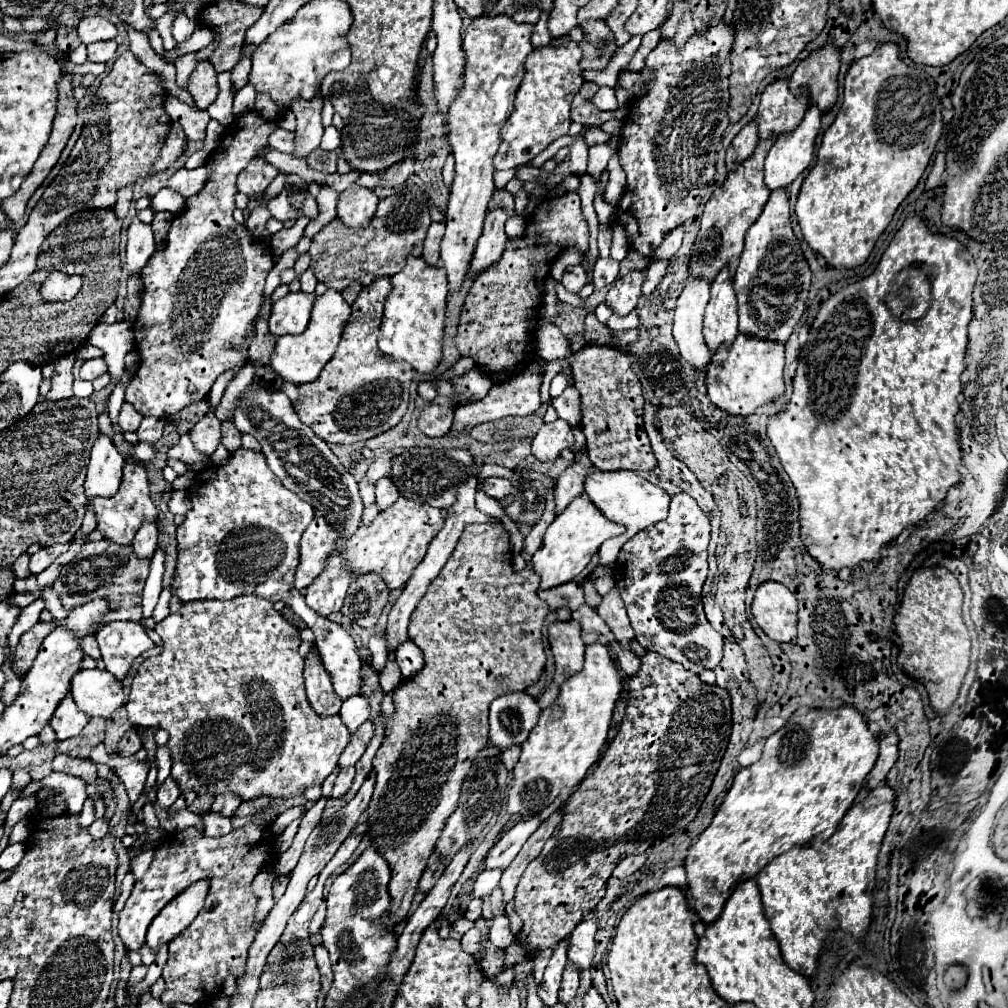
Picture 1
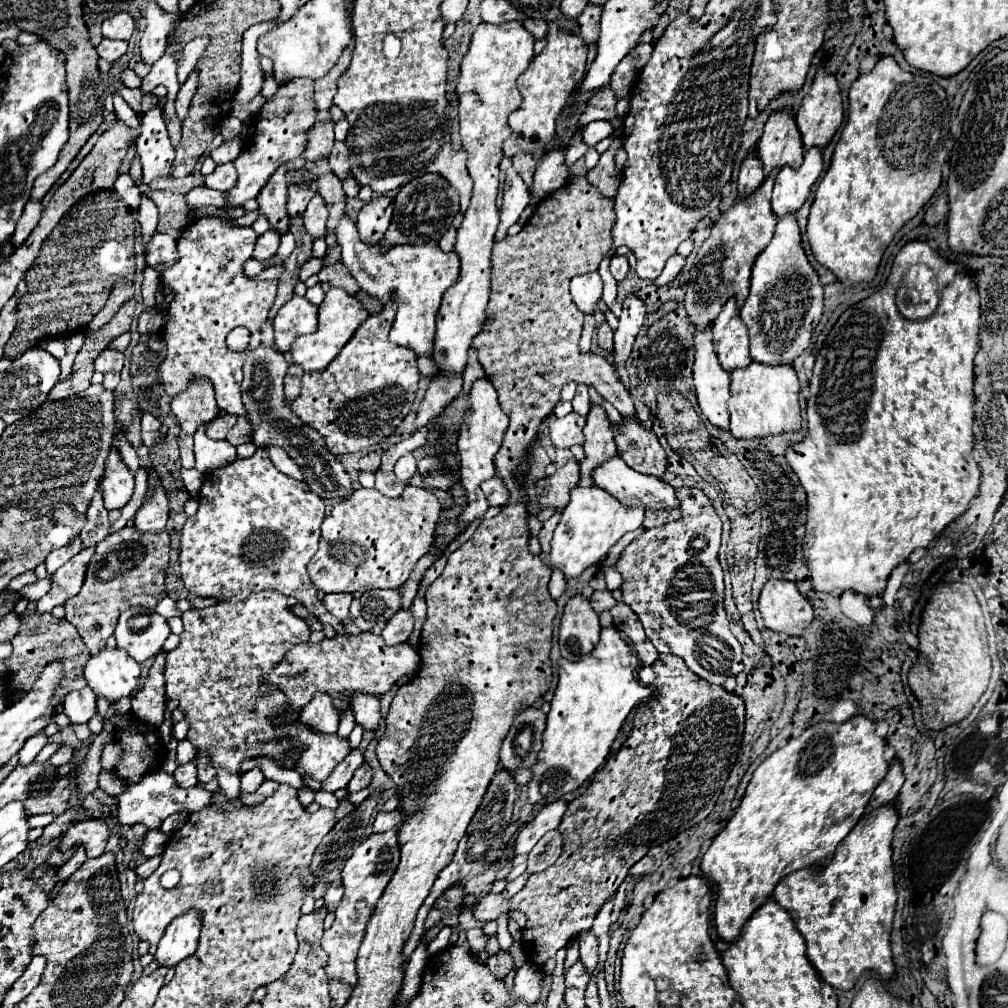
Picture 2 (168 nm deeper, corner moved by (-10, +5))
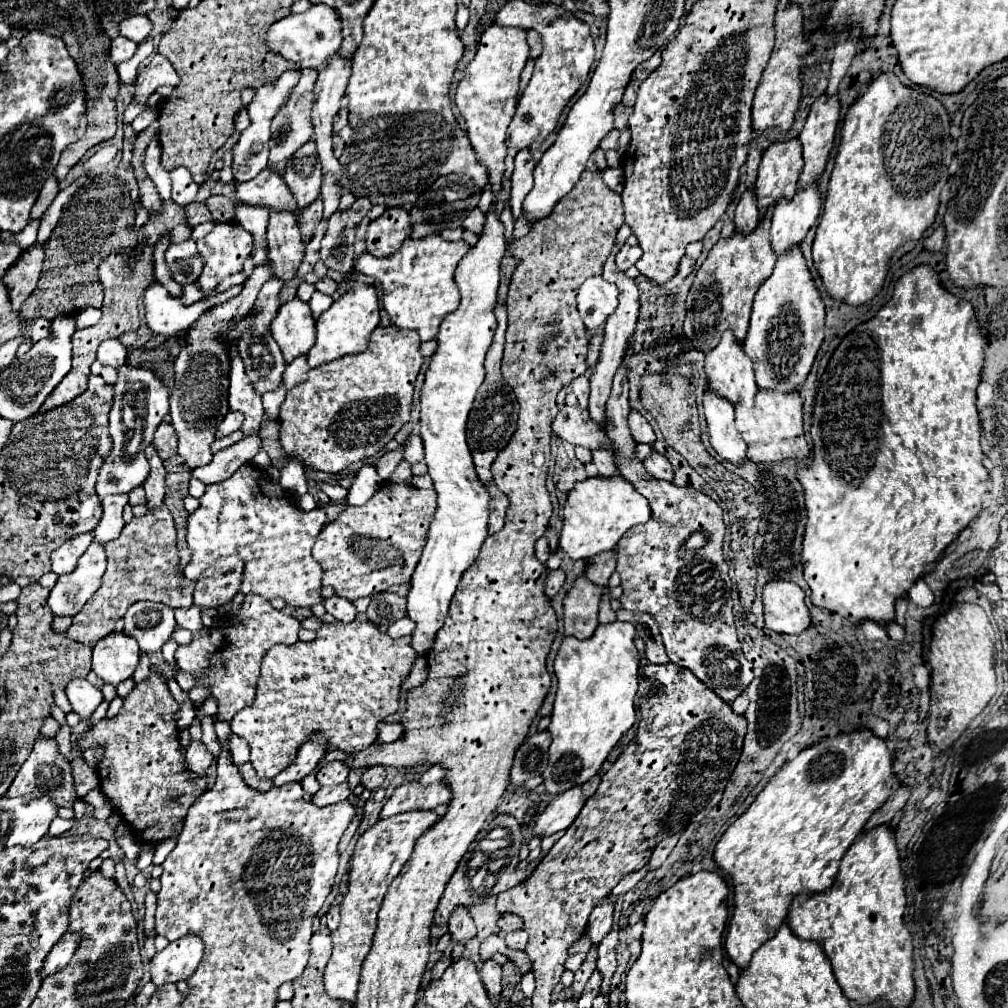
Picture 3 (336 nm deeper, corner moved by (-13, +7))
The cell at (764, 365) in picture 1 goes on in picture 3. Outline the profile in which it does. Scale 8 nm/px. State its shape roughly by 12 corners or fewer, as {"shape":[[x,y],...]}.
{"shape":[[758,391],[736,405],[754,463],[806,459],[802,399]]}

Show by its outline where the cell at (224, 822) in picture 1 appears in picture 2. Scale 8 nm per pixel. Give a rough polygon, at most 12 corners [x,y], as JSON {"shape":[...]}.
{"shape":[[165,771],[127,785],[119,823],[159,829],[171,813],[213,807],[201,785],[181,789]]}

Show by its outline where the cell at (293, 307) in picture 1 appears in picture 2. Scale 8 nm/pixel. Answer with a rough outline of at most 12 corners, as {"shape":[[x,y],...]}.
{"shape":[[287,301],[273,319],[275,347],[289,351],[299,335],[315,333],[317,307]]}

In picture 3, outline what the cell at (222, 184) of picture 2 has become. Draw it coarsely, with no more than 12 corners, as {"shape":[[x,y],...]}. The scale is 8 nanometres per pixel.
{"shape":[[266,167],[248,183],[234,181],[250,205],[300,215],[282,175]]}

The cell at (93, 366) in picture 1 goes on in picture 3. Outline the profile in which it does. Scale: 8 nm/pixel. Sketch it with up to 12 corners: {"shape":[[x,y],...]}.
{"shape":[[106,339],[98,347],[102,365],[126,363],[126,347],[118,339]]}

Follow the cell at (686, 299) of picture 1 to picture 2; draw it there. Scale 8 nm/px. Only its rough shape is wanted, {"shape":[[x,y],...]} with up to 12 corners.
{"shape":[[711,327],[693,333],[695,393],[703,415],[729,429],[729,373]]}

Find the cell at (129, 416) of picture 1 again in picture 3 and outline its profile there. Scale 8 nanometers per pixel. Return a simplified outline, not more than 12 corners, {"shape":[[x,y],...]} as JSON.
{"shape":[[160,423],[154,447],[162,459],[176,455],[178,437],[170,423]]}

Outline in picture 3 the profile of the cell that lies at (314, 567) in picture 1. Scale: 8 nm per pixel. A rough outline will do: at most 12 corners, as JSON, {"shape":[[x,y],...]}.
{"shape":[[384,483],[312,549],[354,601],[408,583],[434,489]]}

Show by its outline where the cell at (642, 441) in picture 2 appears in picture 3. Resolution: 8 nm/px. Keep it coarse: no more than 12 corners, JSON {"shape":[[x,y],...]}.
{"shape":[[658,451],[644,461],[656,479],[672,481],[672,465]]}

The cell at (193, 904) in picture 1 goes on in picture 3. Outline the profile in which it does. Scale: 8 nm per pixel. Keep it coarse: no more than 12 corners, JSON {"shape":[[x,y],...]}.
{"shape":[[186,935],[150,961],[152,983],[188,981],[202,939]]}

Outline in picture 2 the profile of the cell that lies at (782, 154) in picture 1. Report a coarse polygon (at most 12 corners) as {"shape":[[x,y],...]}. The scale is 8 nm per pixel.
{"shape":[[819,147],[799,169],[779,169],[771,207],[775,215],[799,211],[823,171]]}

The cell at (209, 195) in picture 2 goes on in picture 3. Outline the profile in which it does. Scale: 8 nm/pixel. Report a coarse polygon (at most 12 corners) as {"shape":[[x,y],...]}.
{"shape":[[238,205],[236,221],[252,233],[254,265],[268,257],[268,209]]}

